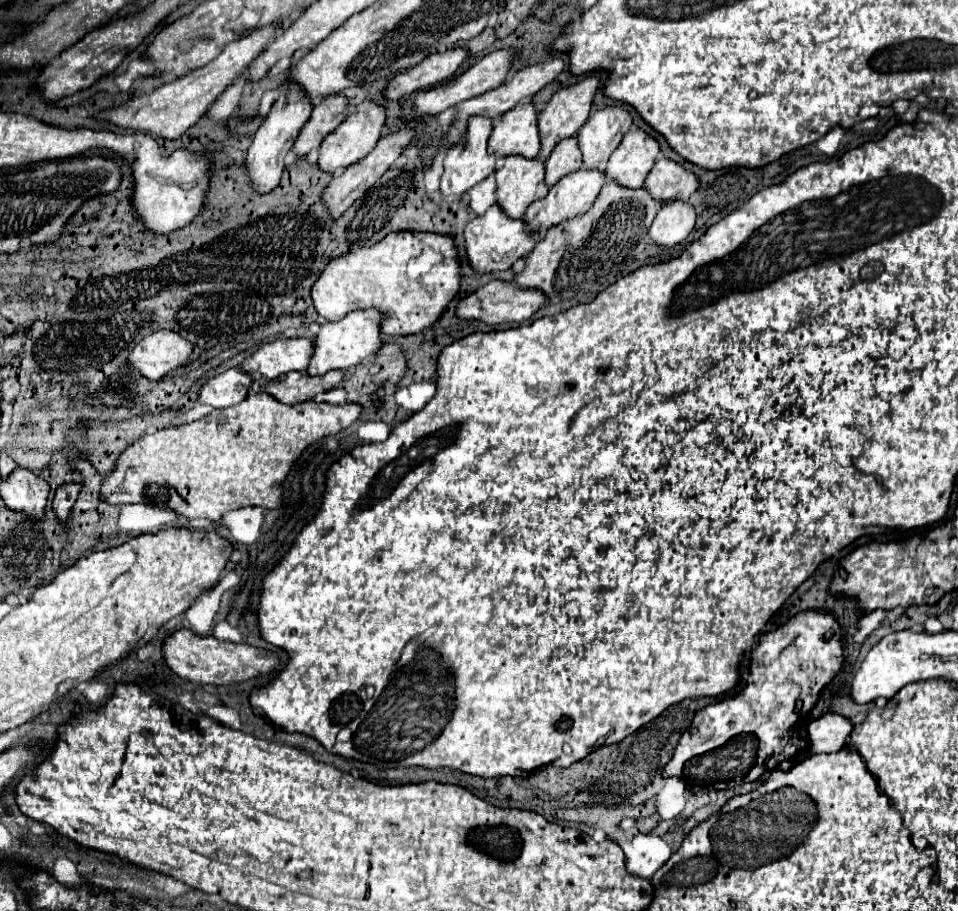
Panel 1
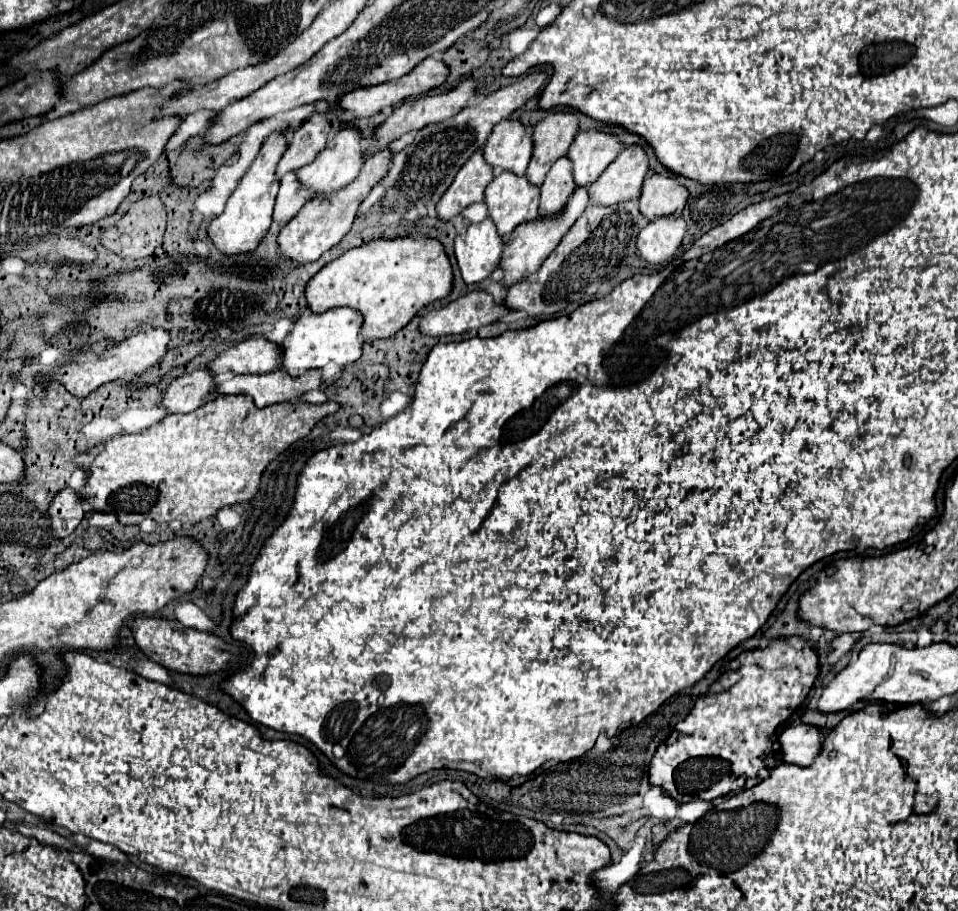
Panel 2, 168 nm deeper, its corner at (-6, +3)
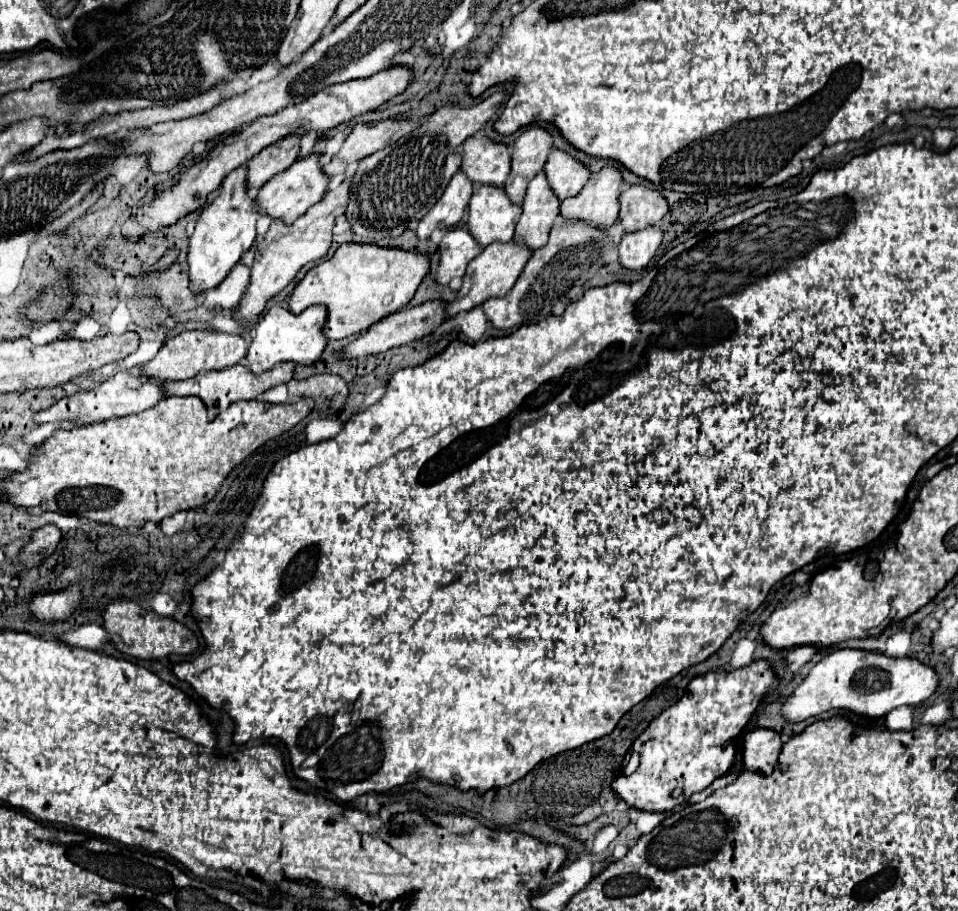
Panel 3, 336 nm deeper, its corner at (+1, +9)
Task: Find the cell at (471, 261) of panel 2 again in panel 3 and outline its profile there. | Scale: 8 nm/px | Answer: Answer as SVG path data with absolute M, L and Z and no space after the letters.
M464 227L450 229L440 241L440 267L436 281L448 285L450 279L464 277L468 263L482 251L474 235Z

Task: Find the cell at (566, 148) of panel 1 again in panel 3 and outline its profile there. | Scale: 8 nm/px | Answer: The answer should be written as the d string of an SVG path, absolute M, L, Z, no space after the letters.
M540 171L528 185L514 239L528 243L530 249L542 247L548 241L548 233L558 215L560 199L556 199L556 193L548 185L546 173Z

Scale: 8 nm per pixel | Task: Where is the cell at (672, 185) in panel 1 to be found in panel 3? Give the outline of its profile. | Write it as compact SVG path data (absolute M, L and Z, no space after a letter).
M630 185L620 195L620 223L626 231L644 229L658 223L668 213L668 201L654 189Z

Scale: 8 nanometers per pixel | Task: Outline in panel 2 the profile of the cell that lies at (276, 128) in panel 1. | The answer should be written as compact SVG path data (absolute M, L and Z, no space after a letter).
M273 131L269 135L269 139L263 143L259 155L251 163L251 167L247 169L243 179L239 181L237 189L227 199L225 211L221 215L217 215L207 225L207 237L217 247L217 251L221 255L235 257L235 255L253 253L257 249L259 241L267 235L267 231L271 227L275 197L277 197L277 191L279 191L279 181L275 177L275 169L277 169L277 163L281 159L281 155L285 153L285 149L287 149L287 137L279 131Z

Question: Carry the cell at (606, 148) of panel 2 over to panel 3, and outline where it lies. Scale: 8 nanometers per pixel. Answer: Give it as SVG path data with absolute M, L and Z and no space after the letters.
M554 149L548 155L548 163L544 171L548 175L550 187L556 191L560 199L578 195L578 191L590 179L590 169L562 149Z

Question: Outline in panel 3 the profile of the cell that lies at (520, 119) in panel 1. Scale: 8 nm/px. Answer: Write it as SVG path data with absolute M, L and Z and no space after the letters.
M468 137L460 151L464 153L460 169L474 181L474 185L504 185L512 165L508 145L496 143L490 137Z

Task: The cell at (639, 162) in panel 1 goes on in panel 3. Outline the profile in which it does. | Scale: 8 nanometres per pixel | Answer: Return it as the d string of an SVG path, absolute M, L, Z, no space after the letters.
M614 165L602 167L602 171L592 173L590 181L576 197L562 201L562 215L582 219L588 223L610 227L620 211L620 185L622 173Z

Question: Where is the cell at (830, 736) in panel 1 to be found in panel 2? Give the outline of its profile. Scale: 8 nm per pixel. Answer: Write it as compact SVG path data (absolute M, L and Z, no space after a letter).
M793 723L787 725L777 737L781 759L791 765L809 767L821 751L823 735L825 731L813 725L803 725L803 723L799 723L797 727Z

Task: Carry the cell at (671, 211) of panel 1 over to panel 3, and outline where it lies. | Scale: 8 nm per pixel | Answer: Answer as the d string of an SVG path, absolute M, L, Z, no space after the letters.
M650 225L646 229L626 233L618 245L620 263L628 269L642 269L650 263L656 249L660 247L664 237L664 231Z

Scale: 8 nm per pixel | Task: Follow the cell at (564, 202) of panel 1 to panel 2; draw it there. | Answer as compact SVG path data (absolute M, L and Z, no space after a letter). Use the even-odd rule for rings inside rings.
M585 187L575 189L575 193L569 197L565 211L559 217L549 217L549 219L535 219L529 221L525 225L519 225L513 233L509 233L507 237L503 237L503 253L499 259L499 269L503 271L503 279L501 283L505 287L517 285L519 281L533 277L533 273L539 269L539 265L545 261L545 257L551 255L551 251L555 249L555 245L559 245L559 241L563 239L563 235L567 233L567 229L577 221L577 217L585 211L585 207L589 205L589 195ZM511 279L511 285L509 285Z

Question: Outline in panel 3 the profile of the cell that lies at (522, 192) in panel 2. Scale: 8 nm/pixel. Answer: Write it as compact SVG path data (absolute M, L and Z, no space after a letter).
M478 187L468 207L468 229L476 235L476 241L482 247L494 241L510 241L514 237L514 227L522 215L522 207L510 201L504 187Z

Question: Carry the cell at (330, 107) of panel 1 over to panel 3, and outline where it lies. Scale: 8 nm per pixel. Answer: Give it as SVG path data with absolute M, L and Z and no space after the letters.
M300 129L300 131L280 139L280 143L272 143L272 147L266 147L260 155L250 159L250 163L248 163L248 167L250 167L248 185L260 189L276 173L288 169L300 153L300 137L302 135L304 135L304 131Z

